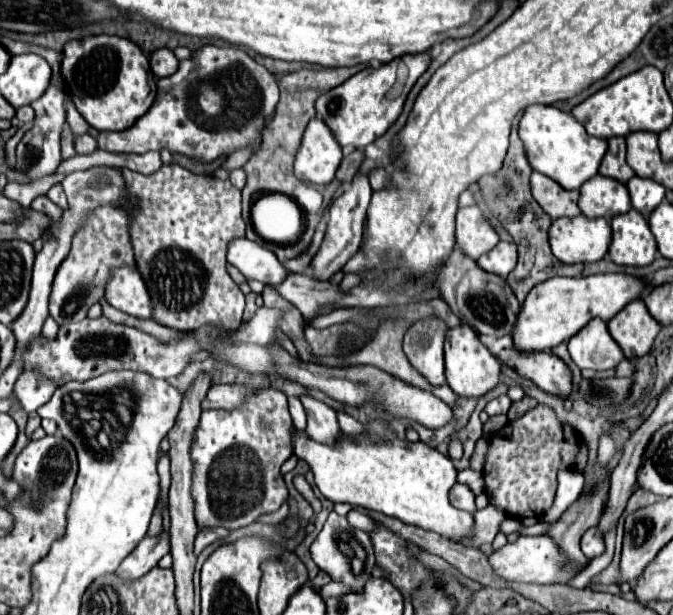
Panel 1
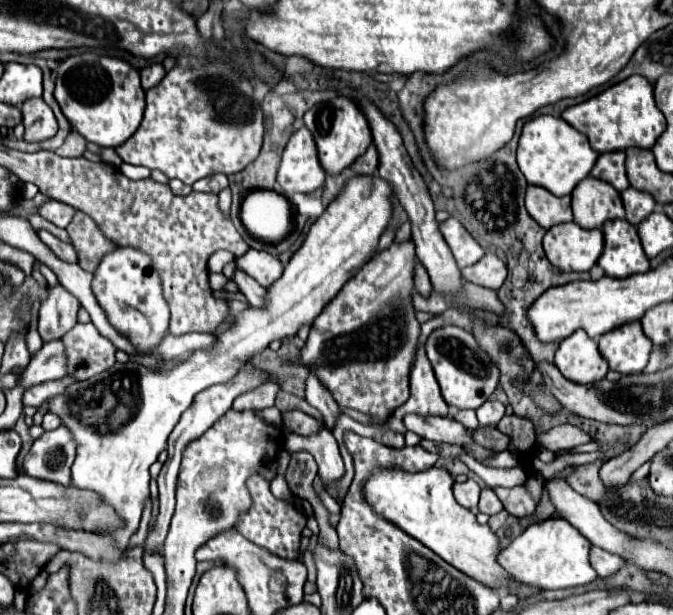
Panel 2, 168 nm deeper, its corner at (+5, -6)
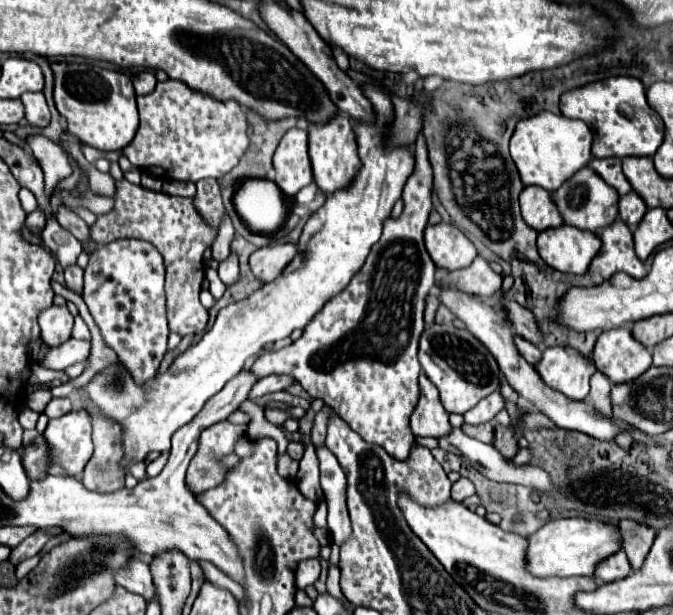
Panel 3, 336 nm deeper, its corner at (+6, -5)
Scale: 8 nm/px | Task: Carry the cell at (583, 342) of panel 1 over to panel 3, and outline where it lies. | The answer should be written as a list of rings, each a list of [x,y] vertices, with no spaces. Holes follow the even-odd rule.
[[[571,347],[545,349],[535,369],[549,387],[561,391],[569,399],[585,399],[589,395],[589,379],[597,371],[589,357]]]

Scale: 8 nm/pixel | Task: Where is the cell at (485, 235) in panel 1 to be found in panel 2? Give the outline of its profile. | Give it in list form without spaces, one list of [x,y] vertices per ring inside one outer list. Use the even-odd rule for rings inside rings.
[[[456,218],[444,220],[440,224],[440,232],[442,232],[446,244],[450,246],[460,268],[472,266],[484,256],[484,248],[468,234],[468,230]]]

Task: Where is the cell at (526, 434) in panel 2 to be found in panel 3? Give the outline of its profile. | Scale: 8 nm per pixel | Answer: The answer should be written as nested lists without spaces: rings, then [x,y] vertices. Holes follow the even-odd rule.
[[[495,425],[495,443],[493,447],[505,455],[507,459],[513,459],[519,451],[519,445],[517,445],[517,435],[513,431],[513,427],[503,427],[503,425]]]

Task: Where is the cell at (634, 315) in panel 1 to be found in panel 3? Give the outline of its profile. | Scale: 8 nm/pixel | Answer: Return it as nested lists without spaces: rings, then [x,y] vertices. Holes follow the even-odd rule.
[[[617,327],[599,335],[593,363],[613,383],[627,383],[651,367],[651,351],[633,339],[629,327]]]

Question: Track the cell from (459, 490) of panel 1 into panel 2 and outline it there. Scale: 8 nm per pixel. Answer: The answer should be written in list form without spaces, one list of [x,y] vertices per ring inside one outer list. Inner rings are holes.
[[[466,480],[462,484],[454,482],[454,496],[458,500],[458,504],[462,504],[464,508],[474,508],[478,504],[478,496],[480,496],[480,486],[474,480]]]

